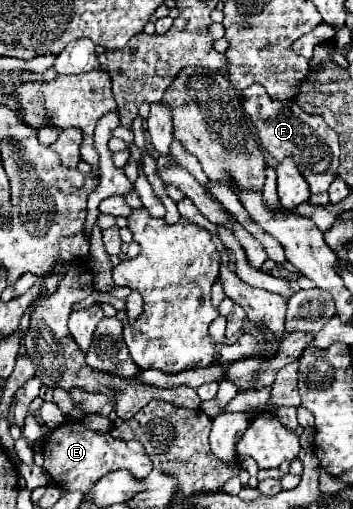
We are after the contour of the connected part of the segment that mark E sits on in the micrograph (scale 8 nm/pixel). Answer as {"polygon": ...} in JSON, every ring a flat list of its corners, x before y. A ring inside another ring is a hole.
{"polygon":[[66,422,52,430,44,440,42,454,44,470,50,474,54,484,58,484,64,492,70,490,86,492,92,482,114,470,128,470,136,480,142,480,152,470,152,462,146,456,140,442,124,442,104,432,84,430,80,428,80,422]]}

